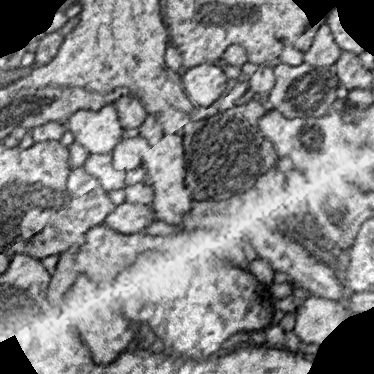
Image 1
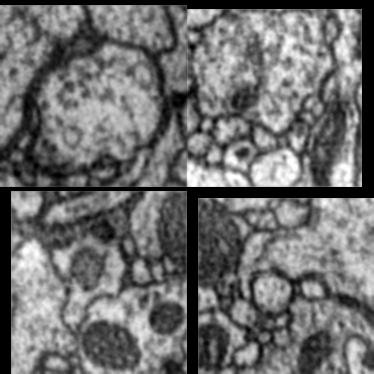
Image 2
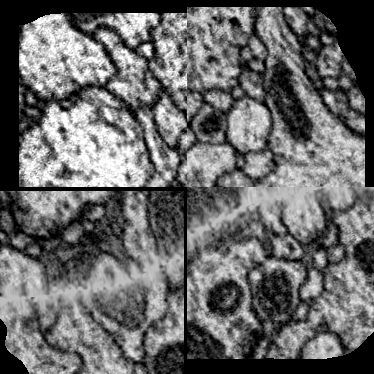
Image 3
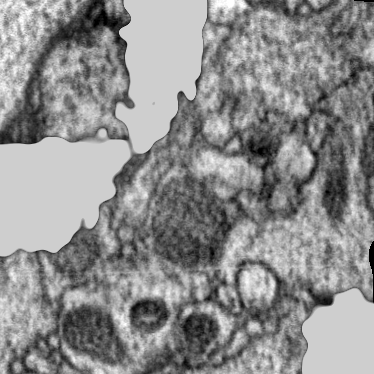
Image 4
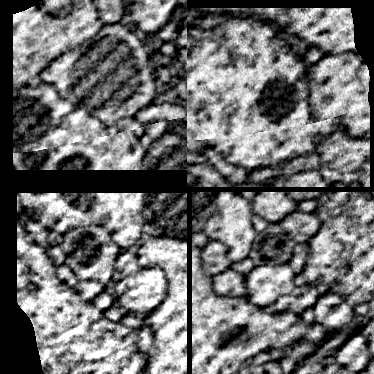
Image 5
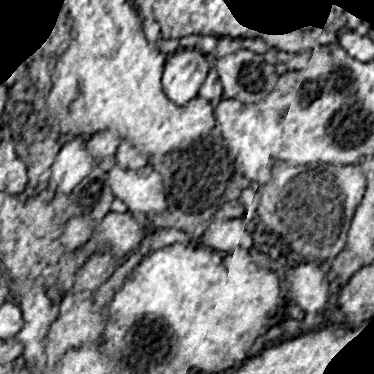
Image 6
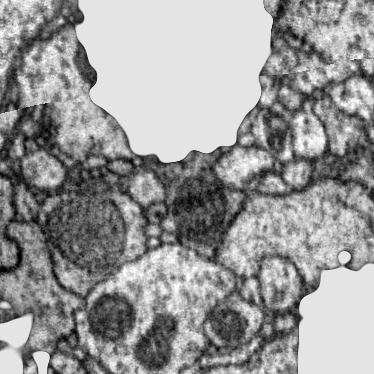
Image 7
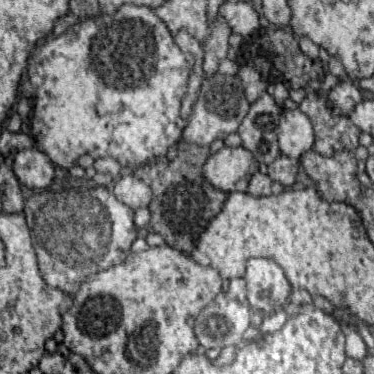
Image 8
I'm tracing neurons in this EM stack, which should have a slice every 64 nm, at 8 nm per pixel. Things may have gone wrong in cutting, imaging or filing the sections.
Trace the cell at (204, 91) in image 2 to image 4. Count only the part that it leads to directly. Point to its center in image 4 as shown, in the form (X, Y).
(290, 62)

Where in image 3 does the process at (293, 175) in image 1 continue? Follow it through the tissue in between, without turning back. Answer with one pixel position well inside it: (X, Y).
(175, 278)

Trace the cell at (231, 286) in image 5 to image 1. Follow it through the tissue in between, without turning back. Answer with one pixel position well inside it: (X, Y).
(132, 111)

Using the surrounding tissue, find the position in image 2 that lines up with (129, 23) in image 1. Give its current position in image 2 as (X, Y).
(364, 267)

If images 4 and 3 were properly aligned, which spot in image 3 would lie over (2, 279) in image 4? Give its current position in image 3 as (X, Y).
(78, 362)

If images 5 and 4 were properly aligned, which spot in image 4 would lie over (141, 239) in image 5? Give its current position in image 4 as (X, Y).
(209, 273)

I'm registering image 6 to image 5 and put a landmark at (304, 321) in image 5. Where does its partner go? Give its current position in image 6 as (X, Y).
(24, 153)

